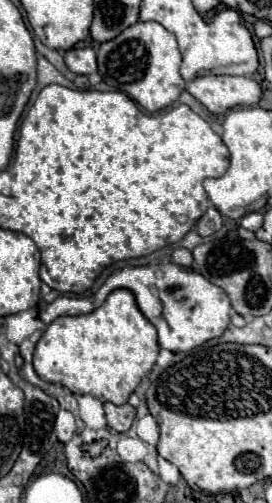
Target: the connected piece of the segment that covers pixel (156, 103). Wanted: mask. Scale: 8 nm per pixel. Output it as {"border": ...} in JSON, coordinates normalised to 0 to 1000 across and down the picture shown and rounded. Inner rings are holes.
{"border":[[[504,42],[489,54],[460,58],[438,74],[371,85],[357,101],[357,125],[371,153],[401,173],[467,185],[548,225],[636,209],[658,197],[665,181],[680,177],[680,161],[658,149],[665,105],[643,70],[570,42],[548,46]]]}

